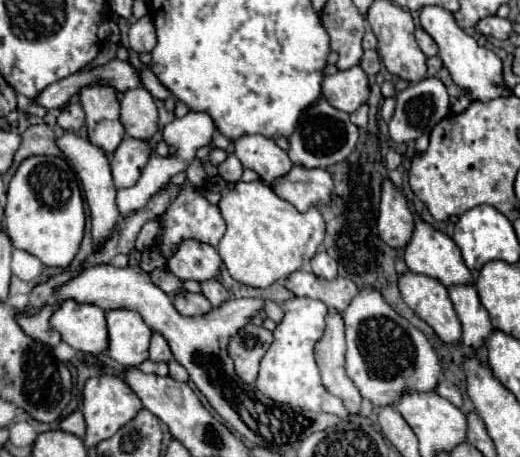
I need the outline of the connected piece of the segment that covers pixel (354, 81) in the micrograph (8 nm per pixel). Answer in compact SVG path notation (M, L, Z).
M354 65L346 71L338 71L334 75L326 75L322 81L322 97L332 107L344 113L356 111L362 103L366 103L368 95L368 77L360 65Z

